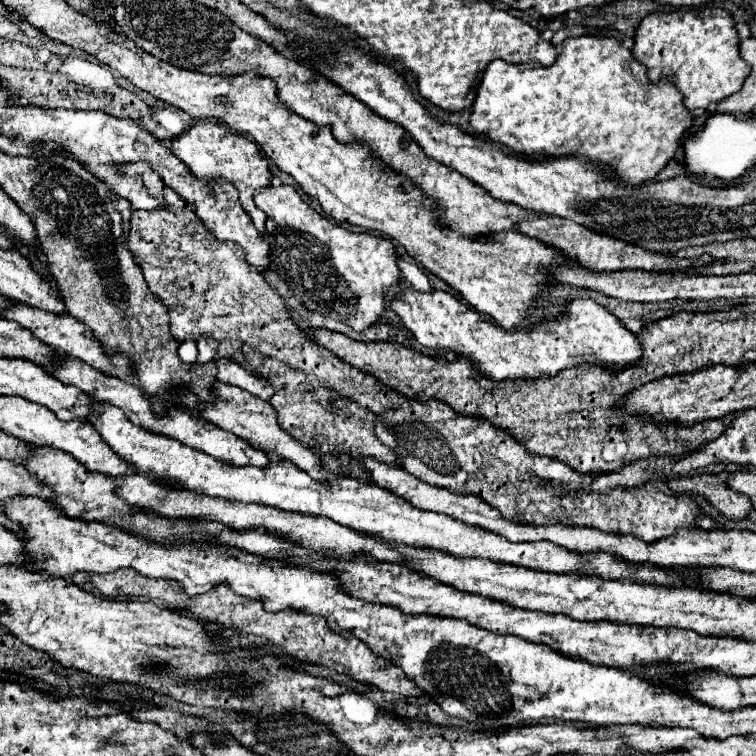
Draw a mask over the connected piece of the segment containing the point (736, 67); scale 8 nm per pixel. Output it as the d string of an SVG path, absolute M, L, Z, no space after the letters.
M696 8L648 14L634 36L634 58L646 66L652 82L662 76L672 80L684 94L684 104L692 112L704 112L726 96L738 92L750 76L750 64L740 58L740 38L730 12L722 8Z

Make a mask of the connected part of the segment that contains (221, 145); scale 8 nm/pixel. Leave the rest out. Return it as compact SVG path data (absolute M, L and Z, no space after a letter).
M200 120L194 126L190 126L188 130L184 130L180 136L176 136L172 140L170 150L188 164L188 168L200 178L200 180L218 180L218 178L226 178L230 182L234 182L234 186L240 192L240 204L242 208L248 212L248 216L252 218L254 226L262 232L264 230L264 222L262 216L266 216L260 208L256 208L252 196L256 192L256 188L262 188L266 184L270 184L270 170L268 170L268 162L266 156L260 152L260 148L250 142L248 138L244 138L242 134L232 134L232 132L224 132L226 128L220 122L212 122L212 120Z

